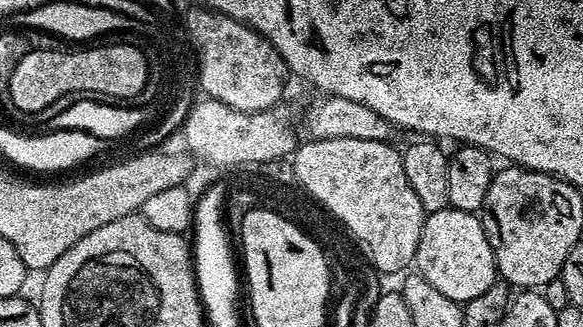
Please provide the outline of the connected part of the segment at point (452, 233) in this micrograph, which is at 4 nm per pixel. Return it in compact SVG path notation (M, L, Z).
M452 208L426 217L419 236L415 270L425 277L431 288L462 304L475 300L475 296L483 296L483 292L487 292L499 278L493 249L480 217Z

